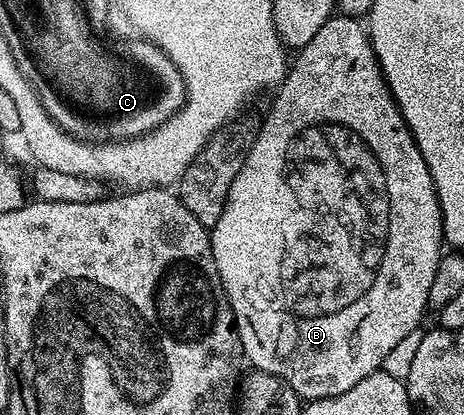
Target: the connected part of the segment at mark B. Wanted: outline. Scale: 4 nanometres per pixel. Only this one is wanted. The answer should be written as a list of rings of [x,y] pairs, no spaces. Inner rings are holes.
[[[346,16],[328,19],[313,40],[294,55],[273,97],[271,111],[263,127],[254,135],[243,167],[229,188],[224,210],[215,226],[210,227],[213,260],[221,276],[223,291],[233,308],[235,327],[246,361],[256,370],[264,370],[286,380],[300,399],[341,396],[341,392],[349,392],[353,384],[358,384],[365,380],[365,376],[380,369],[389,352],[405,336],[409,336],[409,332],[420,329],[423,310],[428,309],[429,288],[433,284],[433,276],[437,276],[439,260],[445,253],[443,213],[437,200],[433,176],[429,176],[429,168],[425,164],[425,156],[421,156],[421,148],[417,148],[395,98],[389,92],[379,61],[375,59],[371,39],[356,19]]]

